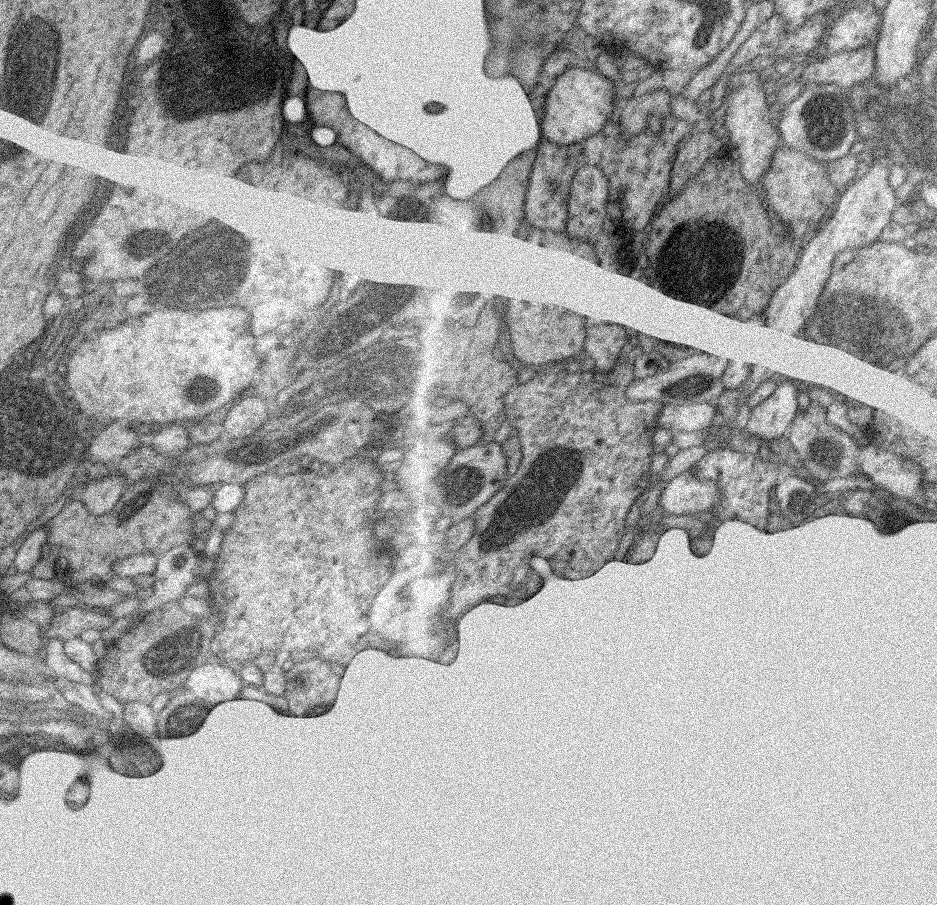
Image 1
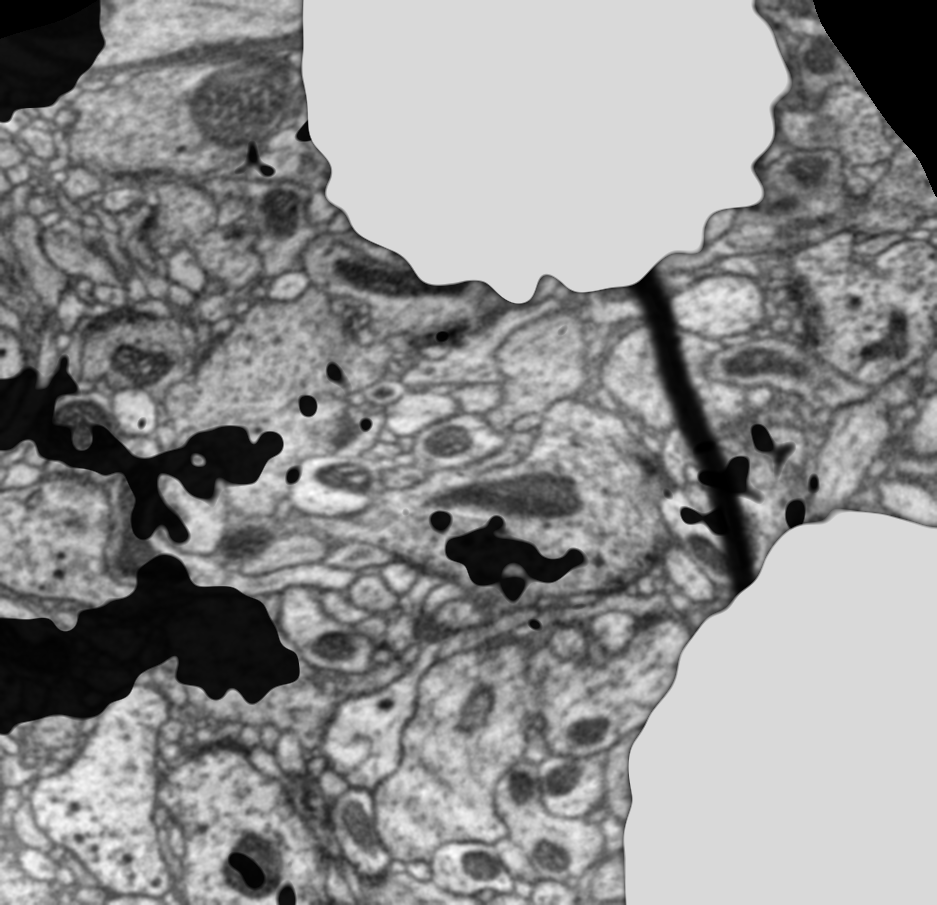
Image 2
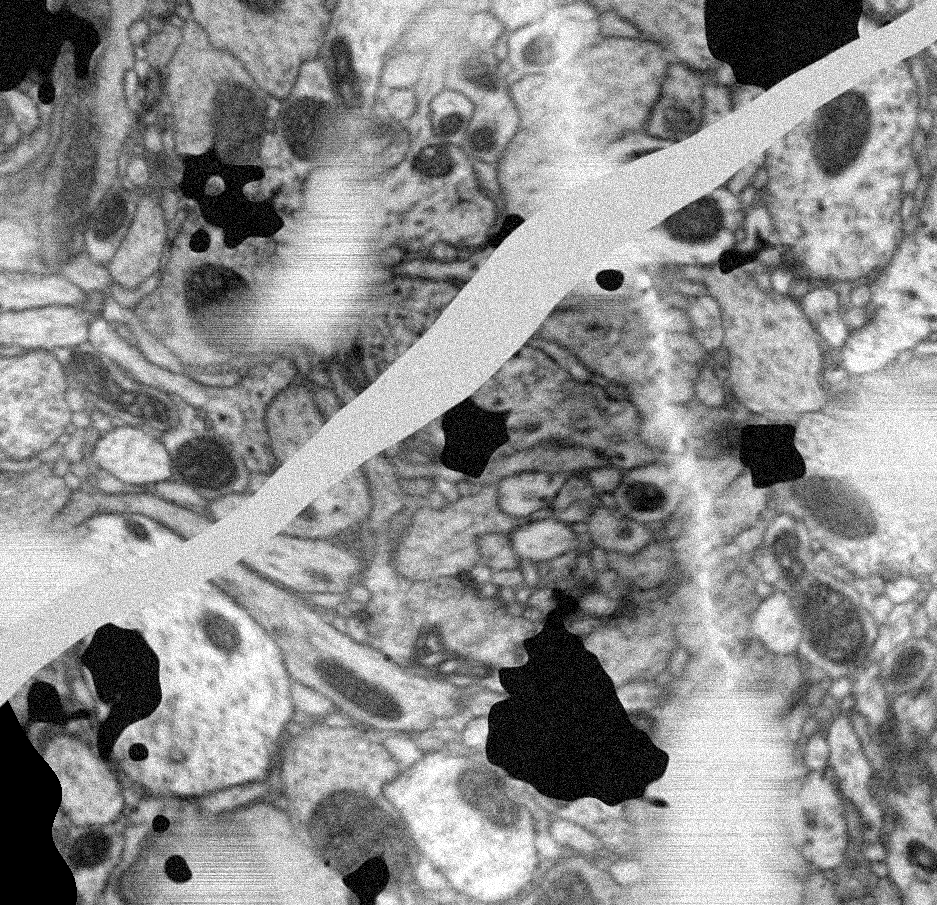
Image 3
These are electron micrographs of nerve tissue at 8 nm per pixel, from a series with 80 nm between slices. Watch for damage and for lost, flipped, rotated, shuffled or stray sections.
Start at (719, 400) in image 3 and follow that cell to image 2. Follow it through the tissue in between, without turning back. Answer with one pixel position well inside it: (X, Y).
(330, 645)

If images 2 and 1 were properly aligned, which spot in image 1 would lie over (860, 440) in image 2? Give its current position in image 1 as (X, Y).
(750, 78)

